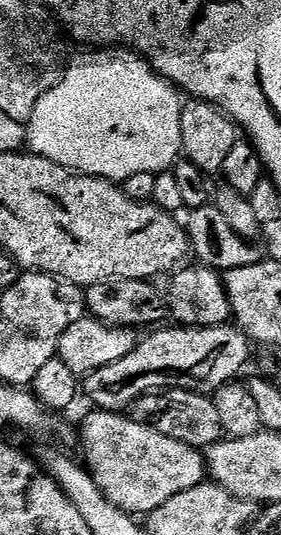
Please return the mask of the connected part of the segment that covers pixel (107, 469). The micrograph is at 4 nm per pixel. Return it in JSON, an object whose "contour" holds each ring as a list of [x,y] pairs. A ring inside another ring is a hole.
{"contour":[[[94,409],[91,412],[82,423],[82,447],[86,450],[84,463],[104,497],[108,497],[108,501],[120,510],[134,517],[149,516],[150,512],[164,505],[164,501],[176,497],[176,493],[184,493],[207,478],[208,467],[199,448],[184,445],[184,441],[172,441],[172,437],[164,437],[164,433],[155,431],[145,422],[117,411]]]}

